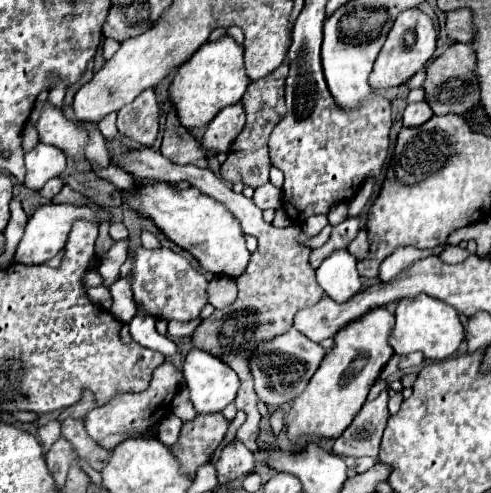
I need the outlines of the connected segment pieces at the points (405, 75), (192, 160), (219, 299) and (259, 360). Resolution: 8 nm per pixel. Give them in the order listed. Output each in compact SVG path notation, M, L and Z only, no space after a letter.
M414 8L404 10L394 20L394 26L388 32L388 38L386 38L384 46L380 48L374 70L370 74L370 86L374 90L384 90L384 88L400 86L406 80L410 80L418 70L422 70L434 58L436 38L438 38L438 32L434 28L434 22L426 14L422 14L420 10L414 10Z
M170 110L168 114L160 152L176 164L196 164L204 168L208 166L208 158L200 142L180 124L174 110Z
M214 276L208 282L208 304L214 308L226 308L236 298L236 282L228 276Z
M290 328L282 336L276 336L274 340L264 340L254 350L254 356L250 356L250 372L254 378L254 392L258 400L262 400L266 406L272 408L278 408L294 400L306 388L308 380L318 370L324 356L326 350L320 344L304 338L294 328Z

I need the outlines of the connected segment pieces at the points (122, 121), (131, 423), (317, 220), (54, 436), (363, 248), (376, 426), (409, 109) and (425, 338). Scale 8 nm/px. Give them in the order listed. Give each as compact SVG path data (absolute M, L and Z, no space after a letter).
M154 90L142 92L118 112L118 132L142 146L152 146L158 136L158 104Z
M166 360L162 366L158 366L154 370L154 376L152 376L152 382L150 386L144 390L144 392L138 392L138 394L128 394L128 392L120 392L118 396L114 396L114 400L110 400L106 406L100 406L100 408L94 408L84 426L86 426L86 432L98 440L98 438L104 438L104 436L110 436L110 434L126 434L126 432L142 432L142 434L148 434L150 428L154 428L166 414L170 414L170 406L172 406L172 398L176 396L176 390L178 386L184 382L184 376L182 372L170 362Z
M310 216L310 218L304 222L302 230L304 230L308 236L316 236L324 226L328 226L328 218L326 218L326 216Z
M52 420L52 422L48 422L48 424L44 424L44 426L38 428L38 438L40 438L42 446L44 446L44 454L50 450L50 446L60 438L60 435L61 425L56 420Z
M362 228L360 234L350 242L348 250L350 250L350 254L352 254L354 258L364 258L364 256L366 256L366 252L368 252L368 236L366 236L366 230L364 230L364 228Z
M388 389L382 390L380 396L372 402L366 402L352 424L338 436L334 444L334 454L336 456L348 456L348 458L358 458L358 456L370 456L375 462L379 462L380 440L382 432L388 422Z
M416 102L416 104L408 104L404 110L404 126L408 128L416 128L422 126L426 120L430 120L434 114L430 110L430 106L426 102Z
M418 294L416 300L400 300L396 308L396 324L390 332L390 346L396 354L412 354L422 352L428 360L446 360L450 358L460 342L464 340L464 328L458 320L458 312L432 296Z

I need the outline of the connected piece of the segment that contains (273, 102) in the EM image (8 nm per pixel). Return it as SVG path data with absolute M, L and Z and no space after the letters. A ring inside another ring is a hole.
M280 64L268 76L254 80L244 92L242 104L246 110L246 126L238 134L238 138L232 142L228 160L220 168L220 174L224 180L228 182L242 180L246 186L252 186L252 188L258 188L268 182L268 170L272 166L270 156L268 156L268 138L270 138L270 132L274 130L274 124L278 124L278 120L286 114L286 104L284 104L286 74L288 74L288 64Z

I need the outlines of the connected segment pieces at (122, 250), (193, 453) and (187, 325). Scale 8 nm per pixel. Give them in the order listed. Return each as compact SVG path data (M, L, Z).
M116 242L100 262L100 276L102 276L102 286L110 288L118 278L120 278L120 266L128 258L128 242Z
M222 414L196 416L196 420L182 426L182 436L172 446L172 454L178 458L182 472L190 476L202 464L210 462L214 450L222 442L228 430L228 420Z
M170 320L168 322L168 336L185 337L188 334L192 334L196 330L200 320L192 320L192 322L176 322L176 320Z

